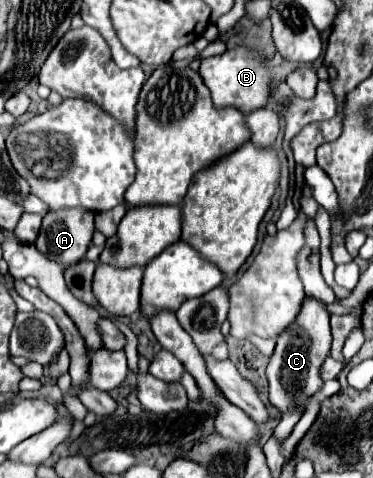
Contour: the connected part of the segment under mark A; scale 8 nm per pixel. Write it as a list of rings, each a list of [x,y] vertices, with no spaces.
[[[83,208],[49,212],[43,218],[41,232],[33,244],[49,260],[69,268],[85,258],[85,252],[91,246],[93,230],[93,212]]]

